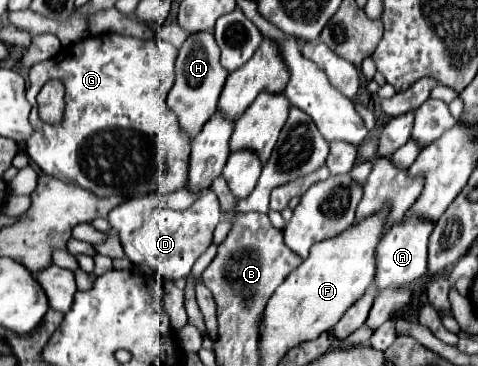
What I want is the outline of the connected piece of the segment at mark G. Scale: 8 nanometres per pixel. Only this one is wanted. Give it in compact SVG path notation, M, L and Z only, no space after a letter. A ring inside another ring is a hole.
M99 34L83 38L71 46L65 46L57 56L37 62L29 70L27 100L31 102L31 122L35 134L27 140L29 158L49 176L77 184L91 190L97 196L145 196L147 192L177 192L187 182L189 168L189 138L181 134L177 116L167 108L167 94L171 90L171 76L175 76L177 48L151 38L139 40L121 34ZM57 78L65 84L65 110L61 124L41 122L37 114L37 94L49 82Z

